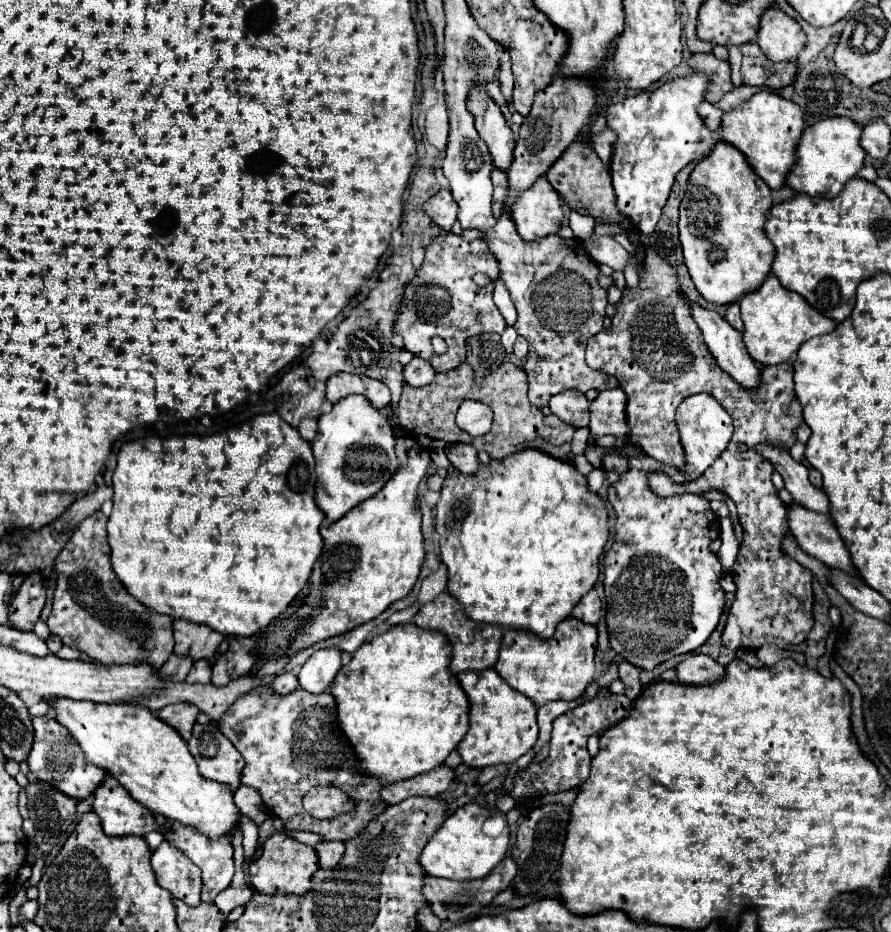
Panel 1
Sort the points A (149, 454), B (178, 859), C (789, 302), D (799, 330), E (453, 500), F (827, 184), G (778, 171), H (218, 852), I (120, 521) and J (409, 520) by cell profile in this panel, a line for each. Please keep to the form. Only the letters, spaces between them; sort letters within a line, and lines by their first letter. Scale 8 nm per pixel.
A I
B
C D
E
F
G
H
J

